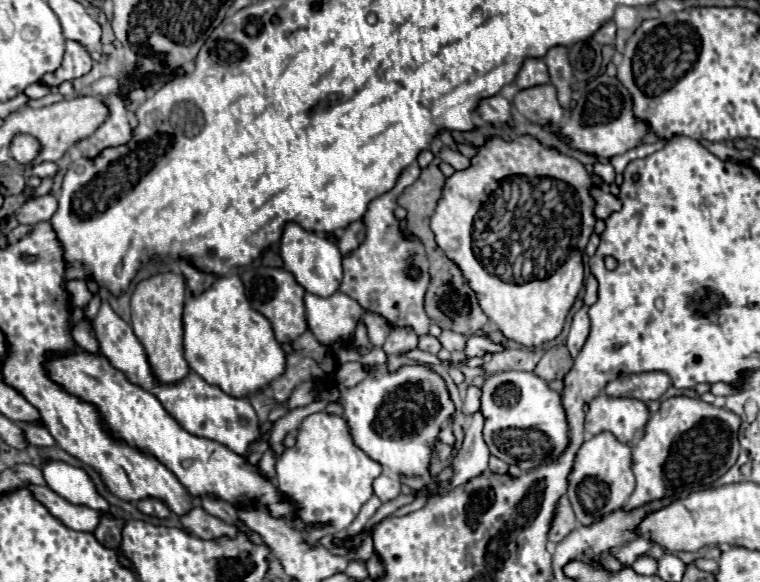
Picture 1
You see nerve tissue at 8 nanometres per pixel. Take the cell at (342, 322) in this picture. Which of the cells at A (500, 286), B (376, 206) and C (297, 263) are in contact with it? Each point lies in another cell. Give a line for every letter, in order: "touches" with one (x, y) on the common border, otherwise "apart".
A: apart
B: touches (353, 299)
C: touches (322, 295)

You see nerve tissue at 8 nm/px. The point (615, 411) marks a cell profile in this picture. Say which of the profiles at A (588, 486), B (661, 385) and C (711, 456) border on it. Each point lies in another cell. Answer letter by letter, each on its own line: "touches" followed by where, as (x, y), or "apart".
A: touches (612, 434)
B: touches (625, 397)
C: touches (646, 423)

